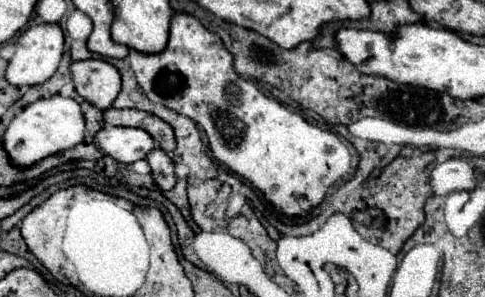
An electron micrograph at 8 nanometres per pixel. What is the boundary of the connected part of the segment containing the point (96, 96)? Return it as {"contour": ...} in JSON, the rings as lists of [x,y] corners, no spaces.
{"contour":[[[102,59],[74,61],[70,71],[76,93],[96,109],[106,111],[120,93],[120,73]]]}

